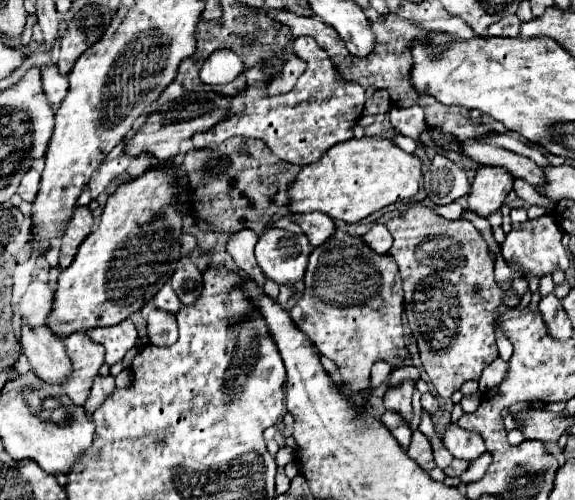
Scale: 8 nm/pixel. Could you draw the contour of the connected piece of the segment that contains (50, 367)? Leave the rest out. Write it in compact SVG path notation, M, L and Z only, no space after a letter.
M45 325L37 329L23 327L19 341L35 375L49 385L63 385L63 381L71 375L71 361L63 341Z

